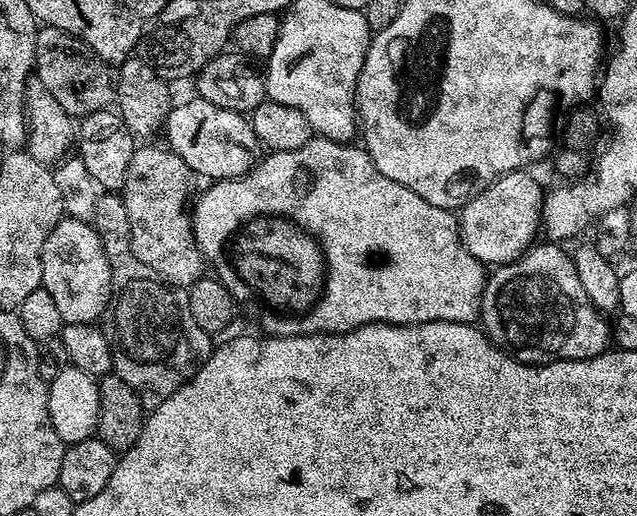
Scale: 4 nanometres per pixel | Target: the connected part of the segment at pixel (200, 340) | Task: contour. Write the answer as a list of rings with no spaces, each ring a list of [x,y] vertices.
[[[102,194],[96,202],[96,210],[92,221],[94,229],[100,234],[106,257],[110,263],[110,304],[102,314],[100,327],[104,338],[108,338],[108,346],[112,350],[112,372],[128,382],[132,390],[140,398],[143,409],[153,410],[160,406],[180,386],[190,382],[196,373],[202,369],[202,363],[207,360],[212,351],[211,333],[200,330],[196,326],[196,318],[192,318],[192,310],[185,299],[182,300],[177,291],[165,284],[152,270],[152,266],[144,266],[140,258],[130,248],[130,227],[128,226],[128,210],[124,210],[121,195]]]

